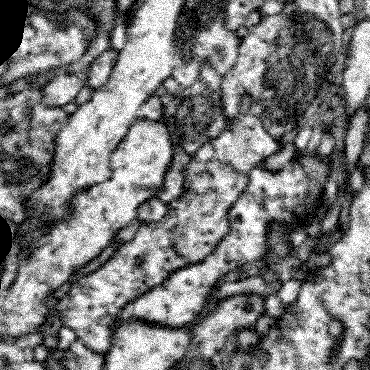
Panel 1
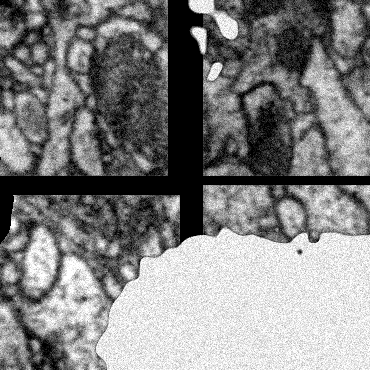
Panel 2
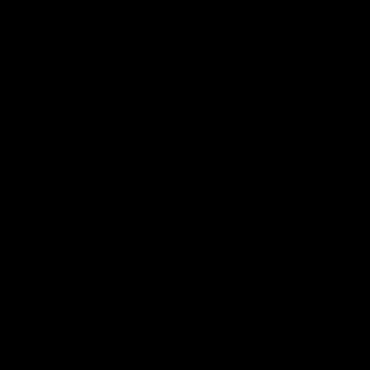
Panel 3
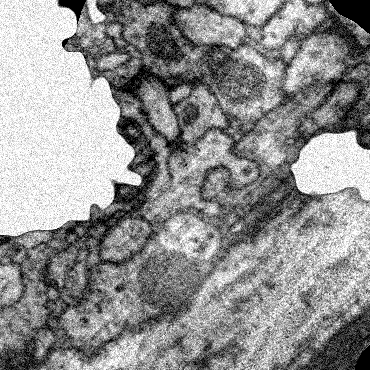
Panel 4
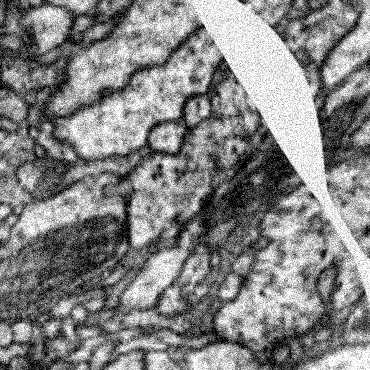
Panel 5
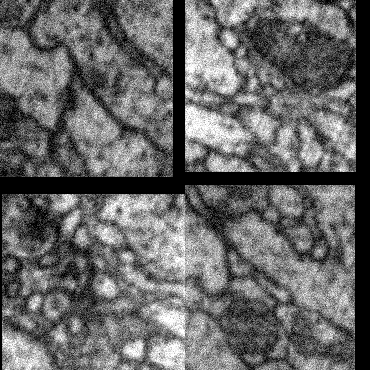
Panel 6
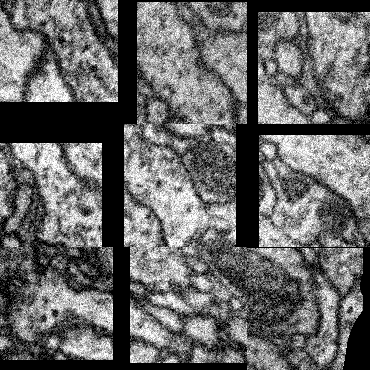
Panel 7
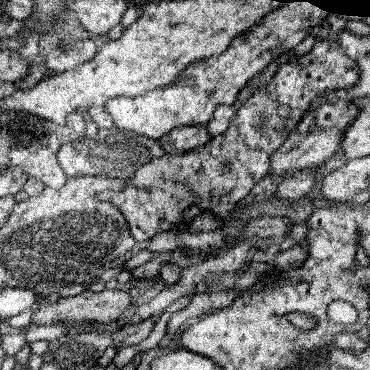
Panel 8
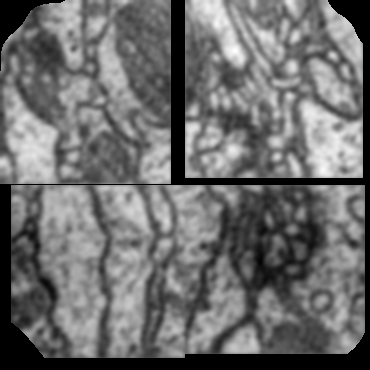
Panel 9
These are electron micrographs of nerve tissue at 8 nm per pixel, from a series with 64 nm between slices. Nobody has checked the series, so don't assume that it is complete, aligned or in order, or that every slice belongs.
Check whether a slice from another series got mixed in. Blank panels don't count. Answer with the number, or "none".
4

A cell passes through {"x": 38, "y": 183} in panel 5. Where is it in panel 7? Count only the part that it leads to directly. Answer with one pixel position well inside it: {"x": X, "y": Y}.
{"x": 218, "y": 172}

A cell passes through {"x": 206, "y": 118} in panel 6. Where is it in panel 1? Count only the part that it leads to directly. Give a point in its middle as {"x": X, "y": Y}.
{"x": 369, "y": 264}

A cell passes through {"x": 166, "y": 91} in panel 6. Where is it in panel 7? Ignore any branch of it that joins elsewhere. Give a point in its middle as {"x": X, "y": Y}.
{"x": 159, "y": 113}

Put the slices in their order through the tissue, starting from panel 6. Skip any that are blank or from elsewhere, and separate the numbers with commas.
6, 7, 1, 9, 8, 2, 5

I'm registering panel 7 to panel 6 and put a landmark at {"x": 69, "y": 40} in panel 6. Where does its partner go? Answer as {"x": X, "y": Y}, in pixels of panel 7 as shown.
{"x": 51, "y": 31}

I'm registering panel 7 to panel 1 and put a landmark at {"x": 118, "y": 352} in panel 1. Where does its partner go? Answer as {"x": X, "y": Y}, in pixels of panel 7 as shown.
{"x": 4, "y": 22}

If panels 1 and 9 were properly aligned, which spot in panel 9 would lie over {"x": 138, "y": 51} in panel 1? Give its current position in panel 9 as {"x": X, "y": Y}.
{"x": 22, "y": 144}

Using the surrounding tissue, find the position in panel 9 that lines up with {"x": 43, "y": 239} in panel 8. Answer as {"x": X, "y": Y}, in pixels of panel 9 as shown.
{"x": 141, "y": 51}

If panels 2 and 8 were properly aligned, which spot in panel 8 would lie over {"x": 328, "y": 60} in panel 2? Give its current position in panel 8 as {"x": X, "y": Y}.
{"x": 37, "y": 89}

